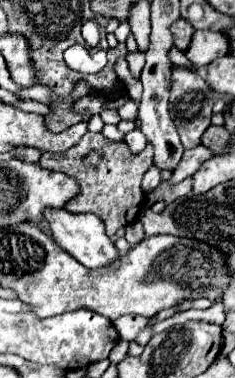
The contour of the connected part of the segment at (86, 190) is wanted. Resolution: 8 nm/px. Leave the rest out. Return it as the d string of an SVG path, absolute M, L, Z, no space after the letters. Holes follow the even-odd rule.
M89 131L87 135L83 135L79 145L67 149L65 153L43 153L39 165L49 171L61 171L65 175L79 179L81 193L75 199L71 199L71 203L67 203L65 209L71 213L95 213L103 219L107 235L113 237L119 227L129 225L139 217L139 205L145 201L141 179L151 169L153 159L151 145L147 145L139 155L131 155L125 141L109 143L101 133ZM93 151L101 153L99 165L85 165L83 157L87 157Z

